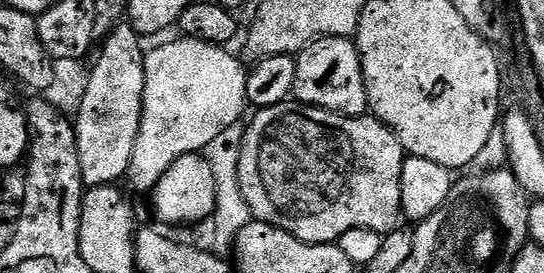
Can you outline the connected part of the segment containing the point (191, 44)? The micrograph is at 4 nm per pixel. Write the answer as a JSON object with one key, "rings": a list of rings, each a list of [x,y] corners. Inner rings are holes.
{"rings":[[[176,38],[177,40],[169,40],[166,44],[161,44],[158,48],[148,49],[145,52],[145,89],[143,90],[143,106],[141,107],[141,133],[135,142],[135,150],[131,154],[131,162],[129,163],[129,171],[127,180],[130,180],[139,191],[145,194],[152,193],[156,184],[163,178],[168,168],[183,155],[191,155],[193,153],[204,153],[205,147],[209,142],[218,137],[227,126],[240,121],[247,109],[247,68],[244,63],[236,55],[229,53],[228,47],[219,44],[208,44],[202,40],[191,40],[188,38]]]}

